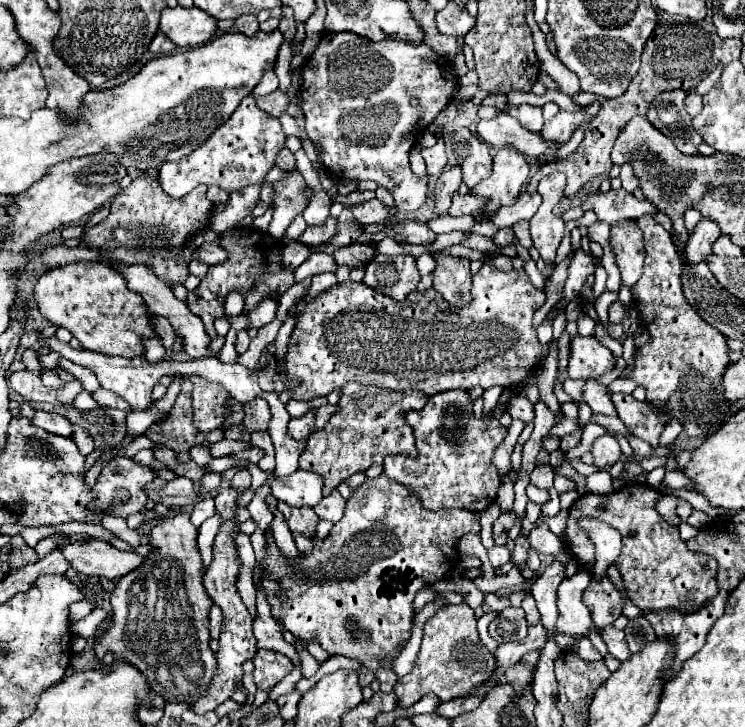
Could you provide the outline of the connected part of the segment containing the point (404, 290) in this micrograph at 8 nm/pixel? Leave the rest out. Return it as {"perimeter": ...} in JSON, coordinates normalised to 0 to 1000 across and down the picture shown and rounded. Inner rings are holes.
{"perimeter":[[[507,351],[491,365],[489,389],[510,398],[515,406],[532,414],[542,414],[553,400],[558,400],[561,387],[564,376],[553,351],[537,351],[529,354],[529,359],[521,352]]]}

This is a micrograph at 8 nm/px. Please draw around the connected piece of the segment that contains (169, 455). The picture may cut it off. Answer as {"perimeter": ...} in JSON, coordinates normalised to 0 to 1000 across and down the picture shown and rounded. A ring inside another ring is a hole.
{"perimeter":[[[212,615],[212,620],[207,620],[207,629],[220,637],[220,640],[236,640],[236,623],[224,615]]]}

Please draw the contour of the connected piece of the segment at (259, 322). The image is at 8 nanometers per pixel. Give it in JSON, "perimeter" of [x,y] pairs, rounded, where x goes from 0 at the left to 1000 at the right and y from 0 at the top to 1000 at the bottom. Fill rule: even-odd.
{"perimeter":[[[352,411],[338,428],[333,428],[333,450],[354,450],[360,447],[362,442],[368,442],[370,436],[370,425],[373,425],[373,417],[368,411]]]}

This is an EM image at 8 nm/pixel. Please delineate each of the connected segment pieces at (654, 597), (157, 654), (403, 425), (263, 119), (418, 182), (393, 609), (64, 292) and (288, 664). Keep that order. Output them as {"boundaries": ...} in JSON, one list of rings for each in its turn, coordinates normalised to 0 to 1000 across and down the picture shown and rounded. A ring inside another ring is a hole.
{"boundaries":[[[[840,667],[838,673],[821,681],[797,681],[789,678],[779,684],[765,700],[760,744],[762,758],[770,769],[781,774],[795,774],[795,747],[787,736],[779,736],[776,717],[781,711],[805,714],[835,733],[835,761],[827,772],[835,788],[835,805],[843,824],[862,840],[870,838],[910,838],[915,843],[929,843],[940,838],[948,827],[961,818],[961,772],[953,763],[937,763],[923,758],[921,747],[913,741],[907,725],[897,722],[878,700],[878,692],[886,686],[886,678],[872,667]]],[[[252,706],[226,711],[204,728],[201,747],[209,750],[209,758],[204,758],[183,785],[166,791],[158,799],[156,810],[148,818],[153,862],[134,873],[126,884],[126,895],[132,904],[140,904],[142,895],[156,898],[158,904],[164,901],[172,912],[188,920],[207,953],[217,956],[223,964],[250,964],[252,970],[279,950],[282,934],[290,926],[290,904],[287,895],[279,890],[279,840],[285,835],[285,827],[271,805],[271,769],[266,761],[263,736],[266,728],[255,719]]],[[[467,527],[459,532],[456,565],[435,585],[435,590],[416,598],[408,623],[403,626],[403,645],[421,648],[435,656],[435,681],[454,670],[464,656],[491,648],[499,637],[513,637],[518,626],[553,626],[556,598],[553,587],[545,582],[542,568],[550,563],[566,563],[574,543],[545,535],[521,538],[507,532],[491,532],[486,527]]],[[[333,131],[311,155],[311,161],[290,177],[290,183],[244,221],[223,221],[212,235],[212,249],[228,271],[247,271],[266,254],[293,254],[311,265],[338,252],[352,252],[360,232],[368,230],[373,208],[381,202],[379,172],[370,161],[360,161],[344,147]]],[[[435,45],[424,70],[419,73],[419,78],[411,84],[411,89],[405,92],[405,120],[403,120],[403,139],[405,139],[405,153],[408,153],[408,161],[411,161],[411,186],[421,194],[421,197],[430,197],[432,199],[432,219],[435,219],[435,227],[438,232],[454,243],[454,246],[472,246],[472,249],[505,249],[507,257],[515,257],[521,263],[529,265],[529,279],[532,279],[532,287],[534,290],[558,290],[561,285],[566,285],[566,279],[572,276],[572,265],[574,265],[574,243],[558,243],[553,235],[550,235],[550,224],[548,224],[548,208],[553,205],[553,199],[561,194],[561,175],[566,180],[566,166],[572,169],[580,169],[583,161],[604,142],[604,136],[609,133],[609,122],[612,122],[612,106],[604,95],[604,87],[601,84],[591,84],[591,76],[585,70],[580,70],[574,62],[561,62],[561,65],[553,65],[548,59],[540,59],[540,56],[529,56],[529,54],[521,54],[521,56],[510,56],[510,59],[499,59],[494,56],[491,51],[483,51],[478,45]],[[558,133],[561,136],[561,144],[553,144],[550,136]]],[[[515,656],[491,659],[464,689],[462,711],[451,719],[438,741],[419,741],[421,755],[416,761],[400,761],[397,769],[387,769],[376,761],[365,739],[357,739],[357,766],[349,788],[349,807],[362,829],[365,849],[389,865],[395,873],[416,882],[427,879],[430,887],[443,901],[464,901],[483,906],[489,917],[505,926],[510,948],[523,953],[532,928],[526,920],[515,920],[515,904],[534,893],[534,887],[548,884],[553,860],[553,827],[561,810],[583,805],[591,799],[601,783],[604,769],[599,766],[593,747],[609,750],[626,733],[644,733],[644,708],[628,706],[623,700],[591,700],[591,706],[577,706],[564,695],[556,678],[548,678],[542,667]],[[475,849],[481,868],[467,868],[464,851]]],[[[105,359],[105,362],[94,362],[86,367],[75,367],[64,376],[59,376],[48,395],[46,395],[46,409],[51,414],[54,431],[72,444],[75,450],[86,450],[91,453],[110,475],[110,480],[115,483],[126,483],[126,486],[137,486],[145,491],[188,491],[196,486],[191,469],[193,466],[204,466],[212,464],[212,458],[207,455],[207,442],[204,442],[204,431],[199,431],[199,422],[193,420],[193,411],[185,403],[177,403],[166,387],[166,381],[161,381],[161,376],[145,365],[129,362],[129,359]]],[[[346,893],[338,912],[341,912],[341,939],[352,950],[365,948],[395,920],[392,909],[384,901],[360,893]]]]}

